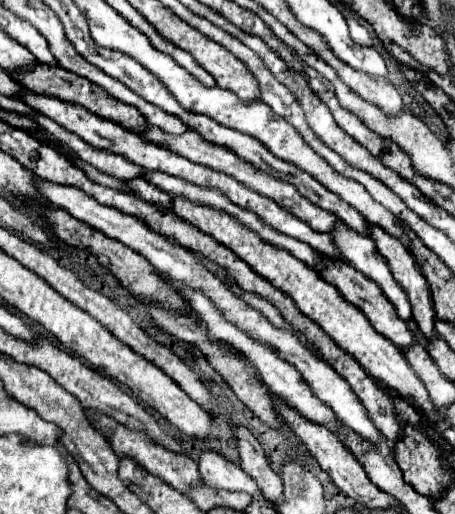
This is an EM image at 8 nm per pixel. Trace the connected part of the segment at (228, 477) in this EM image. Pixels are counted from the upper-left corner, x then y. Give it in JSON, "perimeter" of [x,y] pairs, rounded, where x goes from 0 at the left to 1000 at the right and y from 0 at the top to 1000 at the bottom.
{"perimeter":[[[444,879],[435,895],[435,914],[457,949],[545,957],[549,965],[571,957],[567,942],[523,903],[488,891],[475,879]]]}

